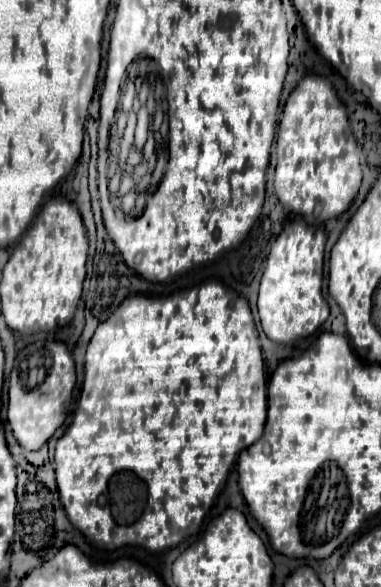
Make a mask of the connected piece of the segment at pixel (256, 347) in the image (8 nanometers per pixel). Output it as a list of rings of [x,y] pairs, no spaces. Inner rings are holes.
[[[218,280],[205,281],[200,286],[176,291],[170,295],[153,296],[134,294],[128,296],[110,316],[102,322],[86,350],[86,378],[82,384],[80,400],[72,418],[72,424],[56,444],[56,482],[64,510],[72,522],[90,542],[114,550],[124,544],[144,546],[148,550],[172,548],[184,540],[190,522],[194,520],[194,510],[202,508],[208,512],[218,492],[224,488],[230,466],[238,458],[240,450],[254,444],[264,432],[267,417],[267,373],[262,358],[260,338],[256,332],[254,316],[246,298],[236,294],[232,288]]]

